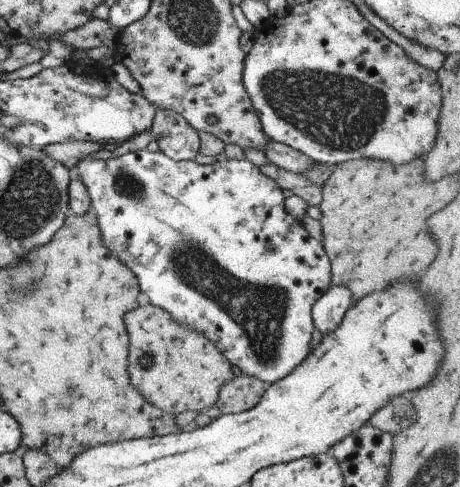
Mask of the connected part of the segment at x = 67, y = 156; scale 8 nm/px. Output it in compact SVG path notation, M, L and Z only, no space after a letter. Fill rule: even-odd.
M72 140L61 144L50 144L42 148L42 151L64 165L66 169L72 171L80 163L80 159L88 157L94 153L102 154L104 145L96 142L87 142L84 140Z

